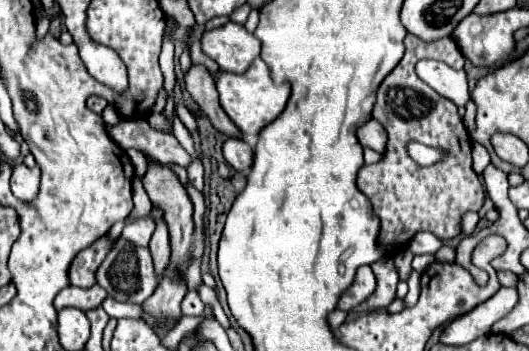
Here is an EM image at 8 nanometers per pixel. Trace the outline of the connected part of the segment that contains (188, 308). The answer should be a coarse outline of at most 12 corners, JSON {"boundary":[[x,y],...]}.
{"boundary":[[195,290],[181,302],[183,316],[199,316],[203,302]]}

